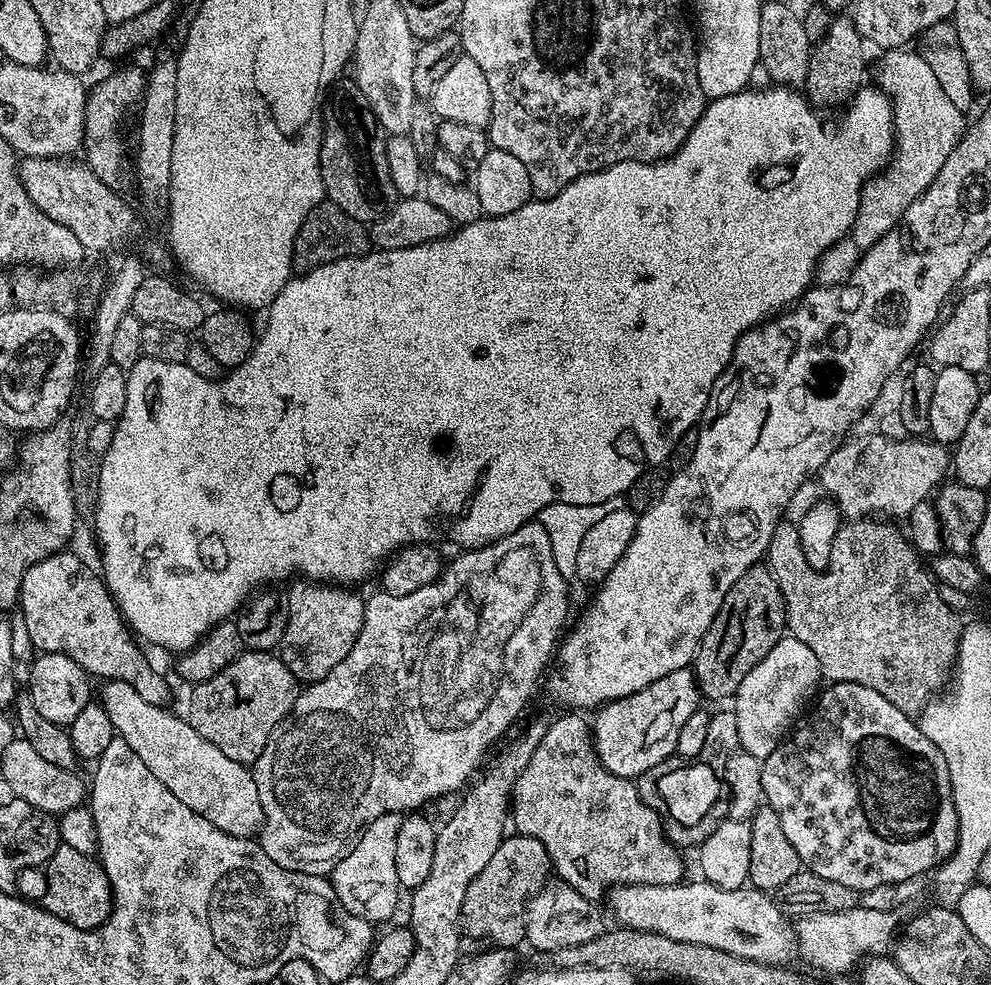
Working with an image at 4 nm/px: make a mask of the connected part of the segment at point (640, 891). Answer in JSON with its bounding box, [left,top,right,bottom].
[611,878,794,966]

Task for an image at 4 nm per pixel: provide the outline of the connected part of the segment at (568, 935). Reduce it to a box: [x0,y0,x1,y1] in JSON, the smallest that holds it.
[524,882,605,954]

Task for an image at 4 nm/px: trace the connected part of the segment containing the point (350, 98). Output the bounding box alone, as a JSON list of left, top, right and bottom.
[320,79,398,226]

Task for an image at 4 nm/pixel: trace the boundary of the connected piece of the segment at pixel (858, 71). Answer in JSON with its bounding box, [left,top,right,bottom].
[803,14,866,106]

